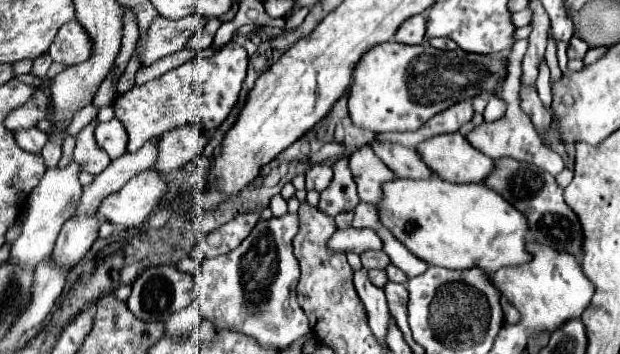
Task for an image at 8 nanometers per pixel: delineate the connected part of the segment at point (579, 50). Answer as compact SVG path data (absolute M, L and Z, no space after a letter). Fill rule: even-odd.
M572 37L570 45L568 45L568 59L584 59L584 55L588 53L588 43L580 37Z

